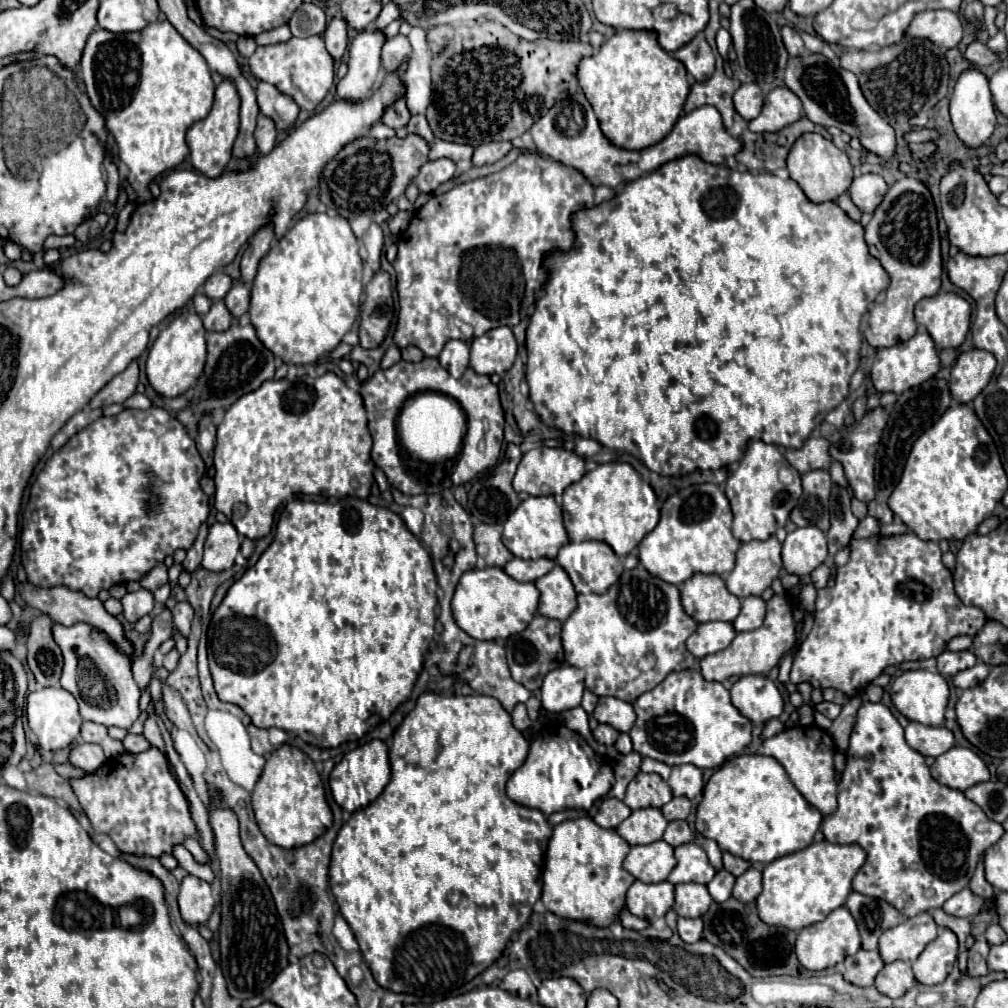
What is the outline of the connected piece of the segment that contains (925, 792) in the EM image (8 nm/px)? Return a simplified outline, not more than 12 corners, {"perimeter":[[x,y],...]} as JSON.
{"perimeter":[[864,701],[822,821],[904,917],[966,889],[1002,837]]}

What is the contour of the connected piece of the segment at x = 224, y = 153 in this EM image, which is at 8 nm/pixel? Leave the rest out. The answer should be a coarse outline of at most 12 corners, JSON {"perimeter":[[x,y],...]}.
{"perimeter":[[236,85],[216,87],[206,119],[188,129],[196,171],[224,173],[240,123]]}

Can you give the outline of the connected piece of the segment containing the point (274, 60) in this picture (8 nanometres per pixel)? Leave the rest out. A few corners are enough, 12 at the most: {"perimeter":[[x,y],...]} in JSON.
{"perimeter":[[322,37],[258,47],[254,77],[314,111],[334,83]]}

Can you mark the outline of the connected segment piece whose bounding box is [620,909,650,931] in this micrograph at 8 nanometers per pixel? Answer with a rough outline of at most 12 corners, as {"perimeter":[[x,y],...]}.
{"perimeter":[[628,909],[620,913],[626,929],[642,931],[650,925],[646,919],[632,915]]}

